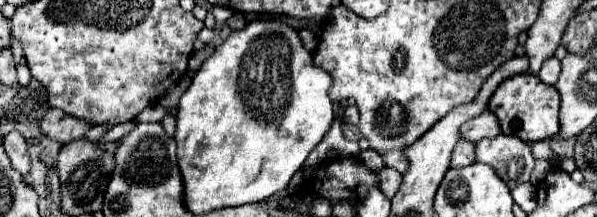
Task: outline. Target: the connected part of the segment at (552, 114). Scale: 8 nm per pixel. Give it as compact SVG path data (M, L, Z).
M523 73L513 75L503 81L489 99L489 111L499 119L503 135L515 135L521 141L533 143L541 139L551 139L553 133L559 133L559 93L555 87L543 85L537 75Z

